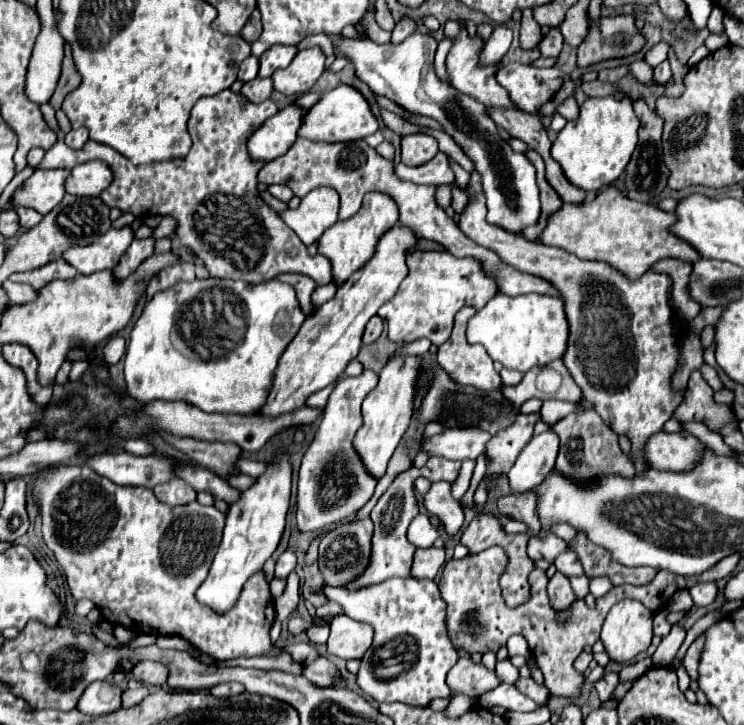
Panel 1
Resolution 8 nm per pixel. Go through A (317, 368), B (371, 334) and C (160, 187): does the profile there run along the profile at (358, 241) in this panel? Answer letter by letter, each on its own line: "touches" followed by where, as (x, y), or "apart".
A: touches (371, 256)
B: apart
C: touches (329, 264)

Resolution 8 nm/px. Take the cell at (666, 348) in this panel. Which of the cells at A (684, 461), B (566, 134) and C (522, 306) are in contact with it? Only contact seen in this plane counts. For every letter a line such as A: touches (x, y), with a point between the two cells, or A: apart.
A: touches (644, 448)
B: apart
C: touches (568, 326)

